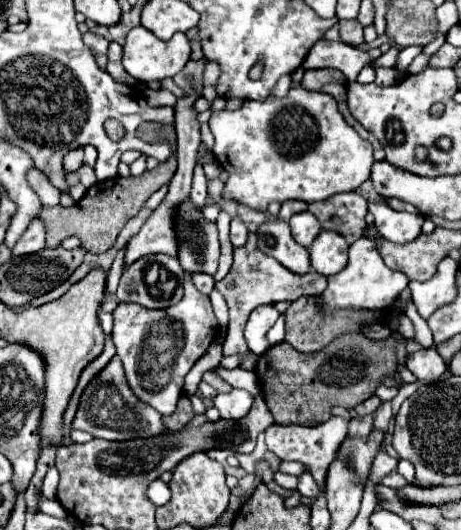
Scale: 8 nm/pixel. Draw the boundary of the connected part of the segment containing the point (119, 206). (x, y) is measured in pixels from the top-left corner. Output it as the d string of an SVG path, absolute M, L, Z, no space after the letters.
M176 157L168 159L166 163L160 163L156 169L152 171L144 171L140 177L114 177L108 181L100 181L96 185L92 185L86 195L82 197L80 203L76 203L74 207L42 207L40 213L36 215L46 229L46 247L58 247L66 237L78 237L82 241L82 247L90 253L102 253L108 251L120 229L128 223L128 219L132 219L146 203L146 199L158 191L162 185L168 185L172 175L176 173Z

